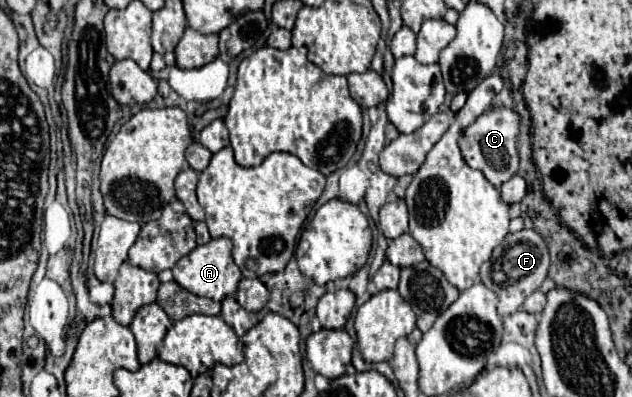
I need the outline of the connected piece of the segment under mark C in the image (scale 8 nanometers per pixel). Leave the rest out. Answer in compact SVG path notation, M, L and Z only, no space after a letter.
M500 107L500 109L488 109L484 111L474 125L470 125L458 145L462 151L464 161L486 175L486 179L498 189L504 181L508 181L518 171L518 149L516 149L516 135L520 129L520 115L512 109Z

